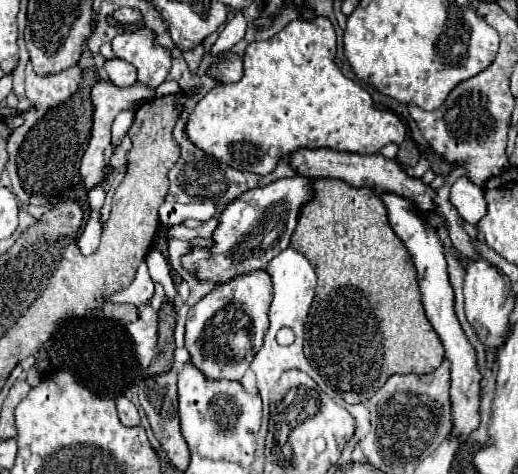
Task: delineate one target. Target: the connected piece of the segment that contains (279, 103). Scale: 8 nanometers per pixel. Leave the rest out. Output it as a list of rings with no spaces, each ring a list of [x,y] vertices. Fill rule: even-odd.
[[[316,17],[314,21],[302,21],[302,19],[296,19],[292,23],[288,23],[278,35],[266,39],[266,41],[260,41],[258,43],[258,49],[250,49],[250,65],[246,65],[246,51],[243,59],[244,75],[238,83],[230,83],[230,85],[218,85],[214,87],[210,93],[206,93],[198,103],[196,107],[192,109],[192,113],[188,115],[188,121],[186,121],[186,129],[184,133],[188,135],[188,139],[198,147],[202,149],[204,153],[216,157],[218,161],[238,169],[238,171],[250,171],[250,173],[256,173],[256,175],[268,175],[274,171],[276,163],[284,157],[288,157],[288,153],[296,151],[296,149],[302,149],[302,147],[328,147],[328,149],[334,149],[334,151],[348,151],[348,153],[360,153],[360,155],[374,155],[374,153],[380,153],[382,147],[390,145],[390,143],[396,143],[400,145],[406,137],[406,127],[402,125],[402,121],[390,113],[390,111],[378,111],[372,103],[372,97],[368,91],[364,91],[360,85],[356,85],[354,81],[346,79],[342,75],[342,71],[336,67],[334,63],[334,55],[336,55],[336,33],[334,33],[334,27],[332,23],[326,19],[326,17]]]

